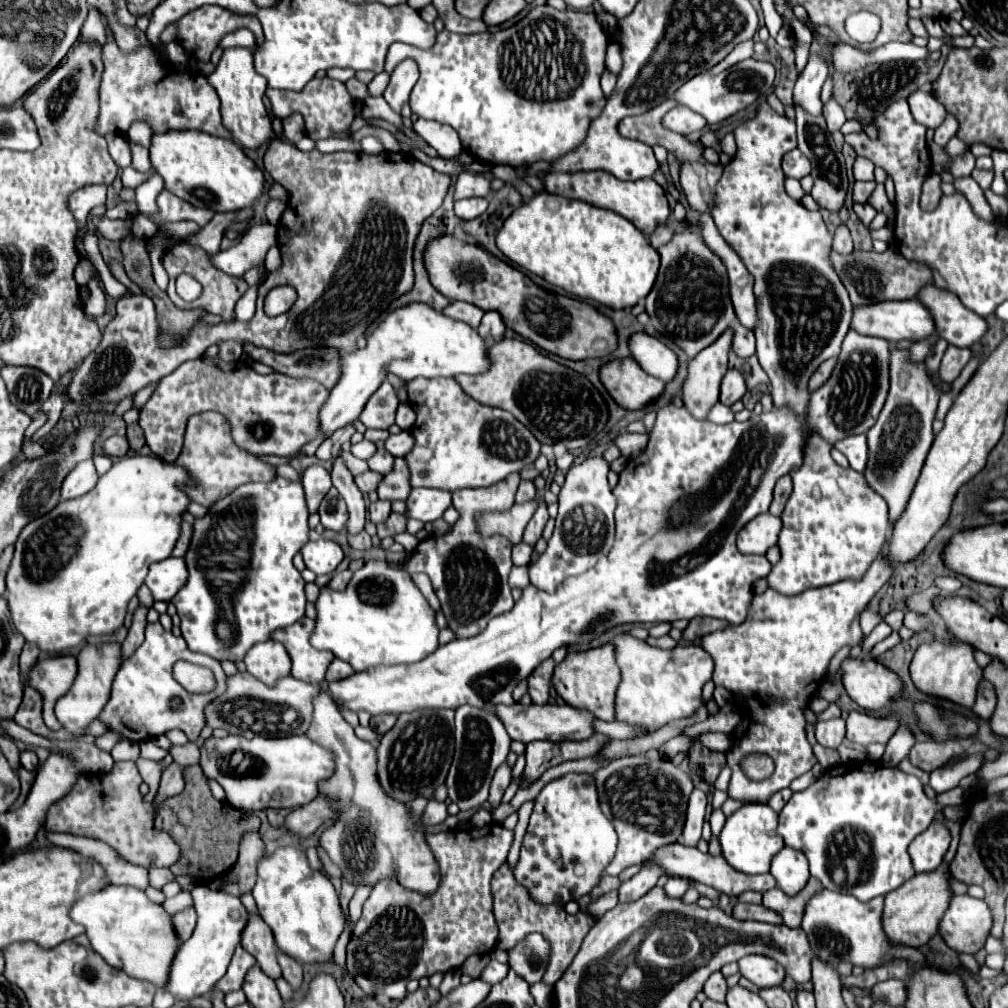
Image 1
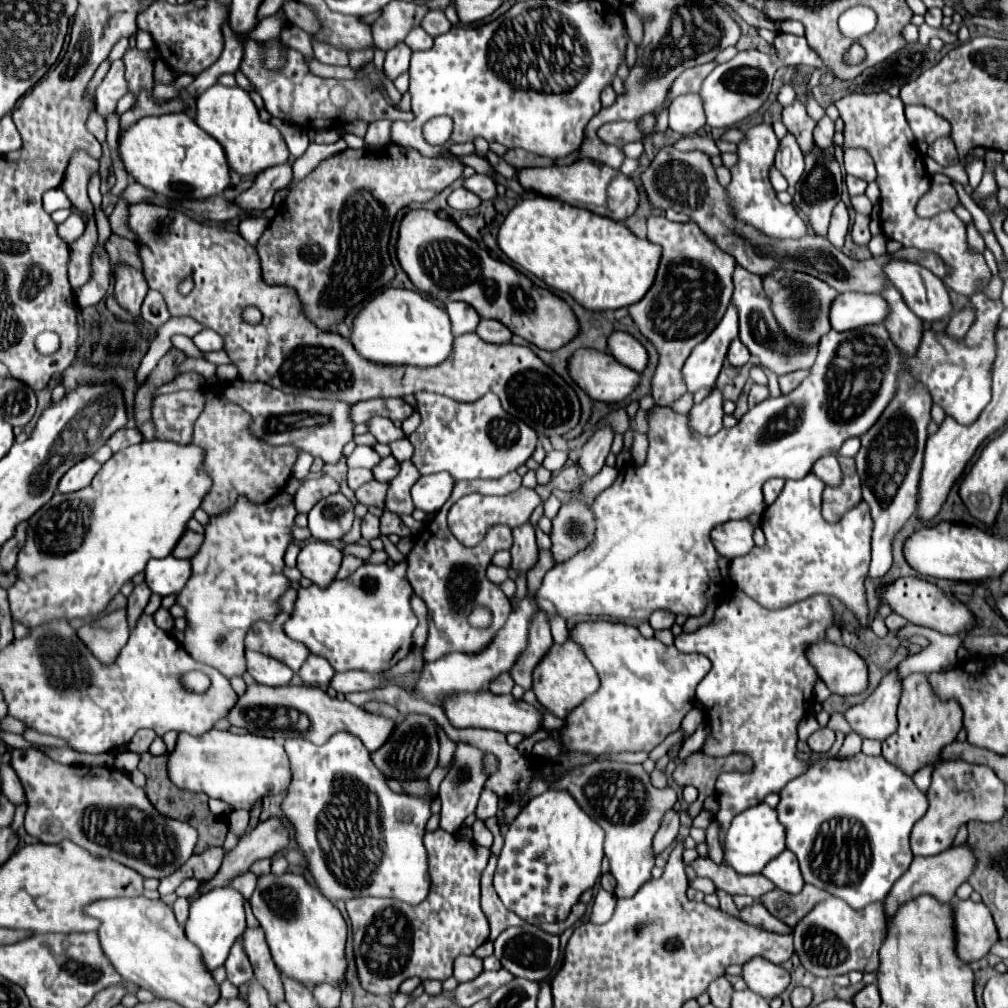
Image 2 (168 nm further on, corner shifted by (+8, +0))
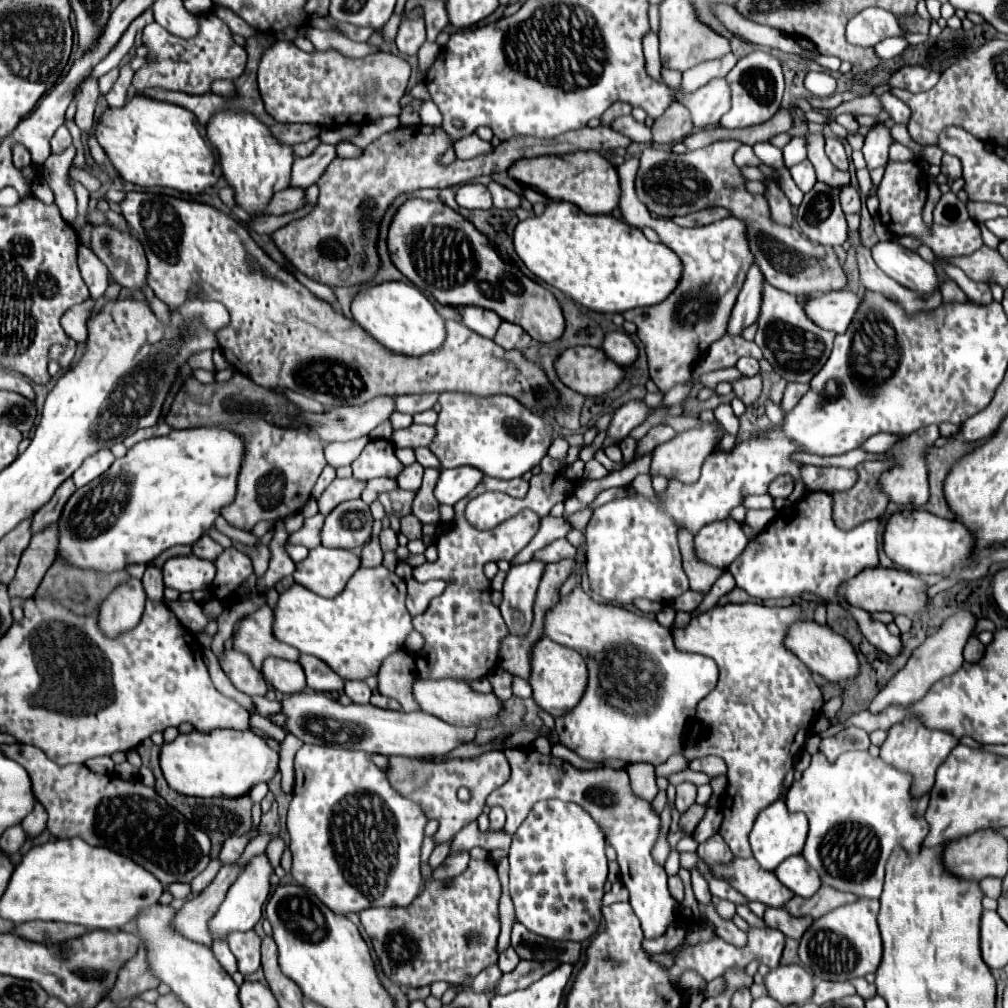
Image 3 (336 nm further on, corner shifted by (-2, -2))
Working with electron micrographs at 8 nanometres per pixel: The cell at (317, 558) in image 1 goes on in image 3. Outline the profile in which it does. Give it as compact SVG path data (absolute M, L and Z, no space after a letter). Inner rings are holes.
M312 548L302 562L296 562L294 580L316 594L336 598L352 574L360 568L360 558L350 550Z

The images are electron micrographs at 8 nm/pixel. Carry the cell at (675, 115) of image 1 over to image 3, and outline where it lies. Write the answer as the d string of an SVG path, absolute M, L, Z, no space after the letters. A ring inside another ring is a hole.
M714 78L694 94L682 96L682 104L690 110L694 128L718 126L720 118L730 110L730 86L726 78Z

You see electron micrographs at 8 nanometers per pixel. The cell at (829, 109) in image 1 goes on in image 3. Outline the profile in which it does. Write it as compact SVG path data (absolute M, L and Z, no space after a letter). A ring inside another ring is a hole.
M826 138L826 154L838 170L848 170L848 158L846 158L844 146L838 138Z

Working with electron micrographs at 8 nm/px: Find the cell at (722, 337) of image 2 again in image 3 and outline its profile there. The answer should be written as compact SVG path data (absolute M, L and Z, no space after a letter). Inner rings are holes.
M752 264L748 274L746 274L746 280L744 280L744 286L742 286L742 292L736 300L736 306L734 306L734 314L730 318L730 326L728 326L728 334L736 336L742 332L744 326L750 326L752 322L758 320L758 314L760 314L760 304L762 304L762 286L764 286L764 276L758 268L758 264Z

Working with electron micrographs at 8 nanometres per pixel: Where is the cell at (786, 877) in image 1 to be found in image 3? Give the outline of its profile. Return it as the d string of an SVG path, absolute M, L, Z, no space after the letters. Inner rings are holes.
M802 854L786 858L774 872L786 888L790 888L794 894L804 896L804 898L814 896L822 884L818 878L818 872L814 872L808 866L808 862L802 858Z

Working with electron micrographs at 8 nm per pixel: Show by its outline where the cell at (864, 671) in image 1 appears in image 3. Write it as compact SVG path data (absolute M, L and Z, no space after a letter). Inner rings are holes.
M796 620L790 626L790 630L786 632L784 642L786 642L786 648L792 654L798 654L798 658L812 672L816 672L816 674L820 674L820 676L824 676L824 678L828 678L832 682L854 678L858 674L860 664L858 664L858 658L856 658L856 652L852 648L852 644L844 636L832 632L828 626L820 626L814 620L800 620L800 622Z

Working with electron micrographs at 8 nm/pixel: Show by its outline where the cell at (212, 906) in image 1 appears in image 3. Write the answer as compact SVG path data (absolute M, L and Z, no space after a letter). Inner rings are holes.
M266 852L262 854L256 854L250 858L248 866L242 870L242 874L236 878L236 882L230 886L224 902L220 904L216 916L210 920L210 932L212 932L212 938L222 938L226 940L228 934L232 930L240 930L240 932L246 932L250 928L254 928L262 916L262 906L264 902L268 900L268 894L270 894L270 876L272 876L272 866L270 866L270 860L266 856Z

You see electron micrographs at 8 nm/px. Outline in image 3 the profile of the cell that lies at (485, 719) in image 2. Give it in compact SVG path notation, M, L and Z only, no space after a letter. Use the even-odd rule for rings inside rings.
M416 678L412 684L412 698L416 700L416 704L420 706L422 712L434 714L434 716L438 716L444 722L450 722L454 726L470 726L478 718L496 716L500 712L500 706L502 706L502 702L494 694L478 694L466 682L450 680L450 678L446 678L446 680Z

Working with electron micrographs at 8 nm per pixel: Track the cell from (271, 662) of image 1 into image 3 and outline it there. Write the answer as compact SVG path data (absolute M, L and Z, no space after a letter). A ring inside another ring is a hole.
M266 658L262 666L262 674L270 686L274 686L278 692L286 696L298 694L306 688L306 676L298 662L290 662L282 658Z

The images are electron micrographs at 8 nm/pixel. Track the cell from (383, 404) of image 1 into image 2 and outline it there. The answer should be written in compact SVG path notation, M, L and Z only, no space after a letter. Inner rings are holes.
M372 416L368 422L366 422L370 434L374 434L374 438L382 444L388 444L392 440L398 440L398 438L404 438L404 432L400 428L394 426L392 420L384 418L384 416Z

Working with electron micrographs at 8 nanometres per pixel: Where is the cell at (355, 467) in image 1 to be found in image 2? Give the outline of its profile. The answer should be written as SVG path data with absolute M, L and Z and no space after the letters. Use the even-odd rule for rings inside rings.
M350 468L350 470L348 470L348 486L350 486L352 490L356 490L360 484L364 484L364 482L368 482L368 480L372 480L372 478L374 478L372 472L366 470L366 468Z

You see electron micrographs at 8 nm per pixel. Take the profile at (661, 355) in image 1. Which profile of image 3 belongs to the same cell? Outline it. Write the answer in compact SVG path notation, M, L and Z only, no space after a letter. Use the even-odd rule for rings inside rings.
M608 332L602 342L602 352L620 366L632 364L638 356L636 346L626 332Z

